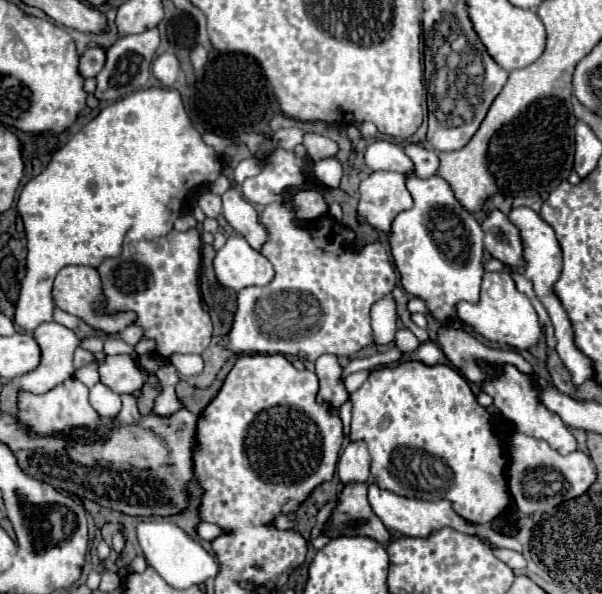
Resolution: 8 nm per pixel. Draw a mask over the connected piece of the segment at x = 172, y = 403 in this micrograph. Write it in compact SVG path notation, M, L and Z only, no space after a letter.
M162 368L160 374L158 374L160 382L162 382L162 392L158 394L158 398L154 400L154 414L160 414L160 416L170 416L174 414L176 410L184 408L182 402L176 398L176 392L174 392L174 386L172 386L172 380L170 380L170 374L168 374L168 368Z

